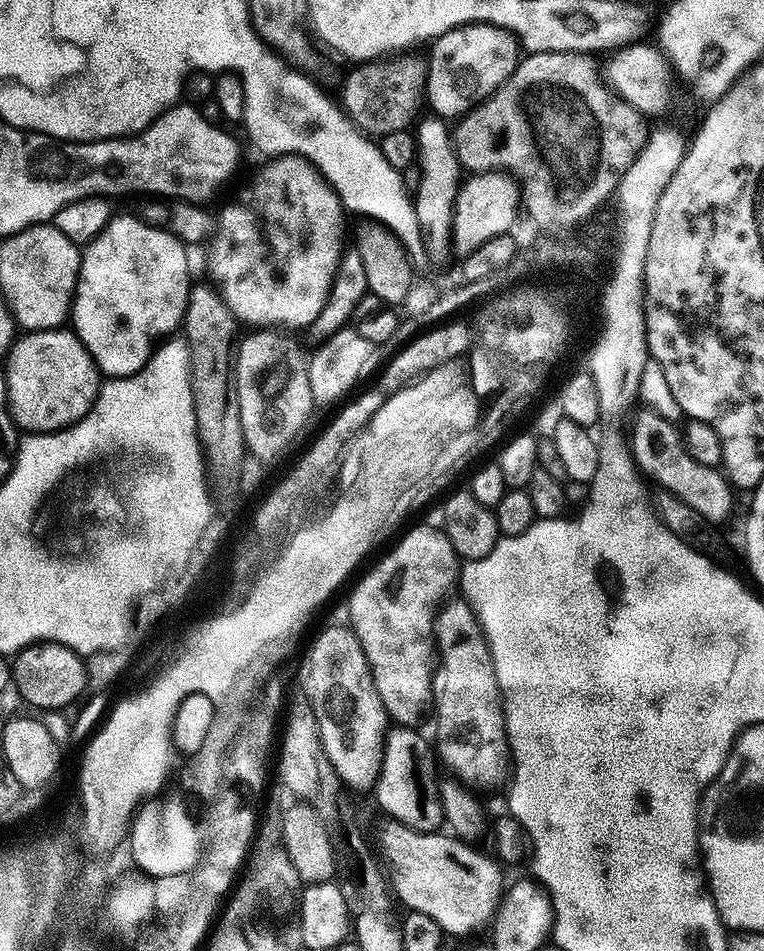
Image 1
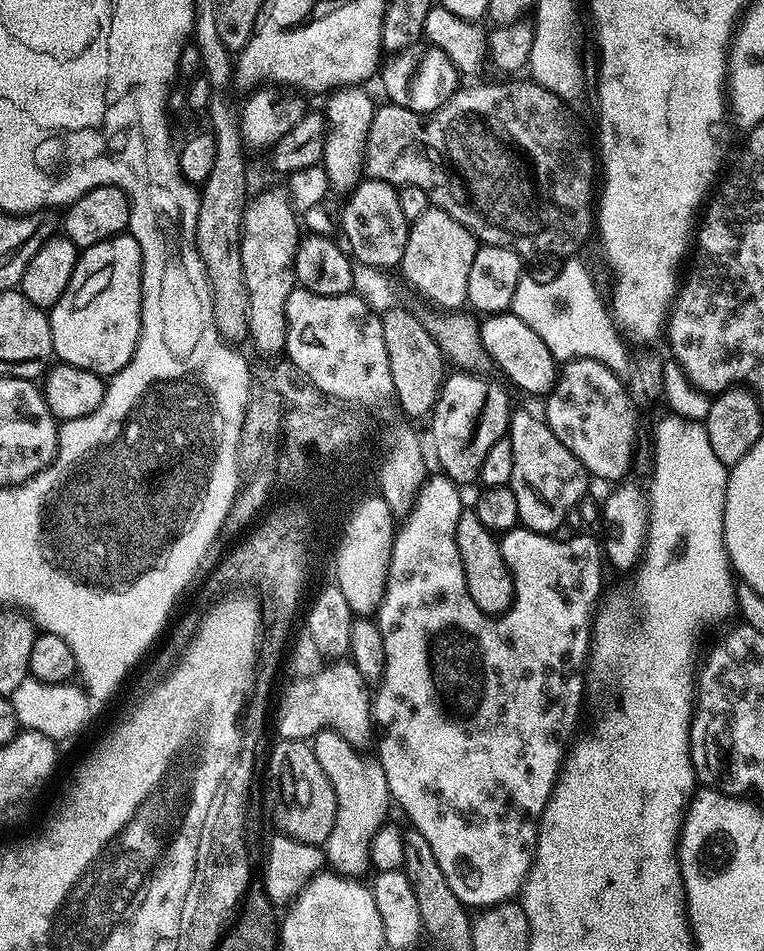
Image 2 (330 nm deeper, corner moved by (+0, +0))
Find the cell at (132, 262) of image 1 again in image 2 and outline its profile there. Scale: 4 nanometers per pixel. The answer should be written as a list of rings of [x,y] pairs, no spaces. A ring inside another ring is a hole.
[[[130,234],[111,236],[108,240],[83,249],[77,255],[70,286],[50,310],[52,350],[57,361],[90,370],[101,378],[111,378],[130,362],[140,337],[142,310],[142,250]]]

